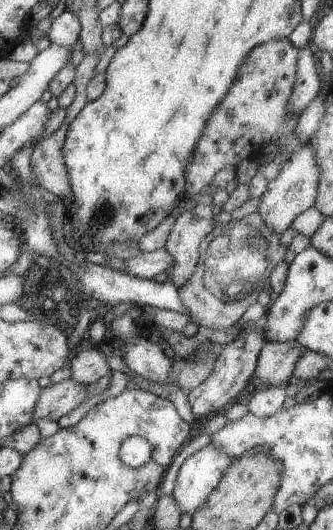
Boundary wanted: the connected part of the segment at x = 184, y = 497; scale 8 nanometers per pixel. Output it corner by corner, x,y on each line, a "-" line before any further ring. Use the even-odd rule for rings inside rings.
208,444
187,458
178,470
172,496
182,514
194,514
222,480
234,458
226,450

